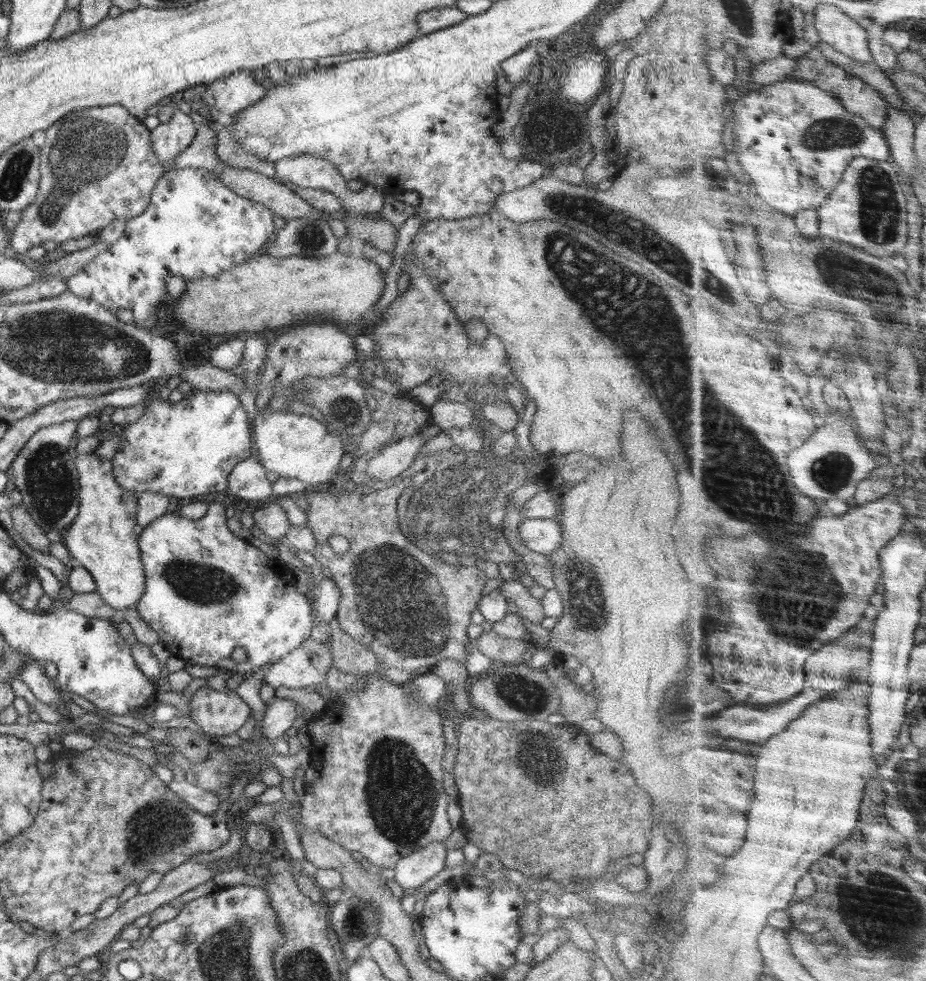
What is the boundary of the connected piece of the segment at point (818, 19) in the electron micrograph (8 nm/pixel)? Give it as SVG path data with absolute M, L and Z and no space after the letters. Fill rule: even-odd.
M823 4L815 13L815 25L824 44L830 44L848 56L872 63L871 36L867 28L836 5Z

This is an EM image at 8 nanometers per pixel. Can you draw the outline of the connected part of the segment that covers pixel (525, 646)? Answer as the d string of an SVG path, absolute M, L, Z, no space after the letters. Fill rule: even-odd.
M487 628L474 642L477 650L497 663L520 664L533 646L528 639L508 639Z

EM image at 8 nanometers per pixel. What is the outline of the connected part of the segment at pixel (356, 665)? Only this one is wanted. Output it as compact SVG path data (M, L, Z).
M336 619L329 622L330 635L332 635L333 667L340 673L366 676L368 674L378 673L378 658L364 644L353 640L346 635L338 624Z

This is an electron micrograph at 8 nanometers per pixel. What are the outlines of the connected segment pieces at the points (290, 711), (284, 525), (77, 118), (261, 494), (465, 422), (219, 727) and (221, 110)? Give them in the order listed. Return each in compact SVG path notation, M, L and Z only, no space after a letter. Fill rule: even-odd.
M280 698L272 702L262 720L261 734L265 736L266 744L277 742L277 738L293 726L297 718L297 705L297 702Z
M266 503L253 512L253 519L266 536L270 536L276 543L285 540L291 522L286 511L278 503Z
M121 104L79 108L46 129L45 145L40 149L40 188L36 201L21 212L20 222L9 232L12 250L24 254L32 252L32 248L41 249L45 241L61 244L71 239L98 235L116 218L127 221L144 213L156 182L165 172L152 150L150 131L143 121L132 116Z
M250 456L234 465L227 478L226 492L233 498L266 500L273 495L273 485L266 478L267 470Z
M438 399L430 407L430 414L435 425L442 431L450 428L462 428L465 426L475 426L472 406L449 399Z
M208 686L191 697L189 717L202 727L206 737L236 732L252 716L252 709L234 691L217 692Z
M237 70L226 78L211 82L202 100L210 109L210 116L216 124L234 126L235 118L245 108L264 98L268 90L256 83L250 70Z

